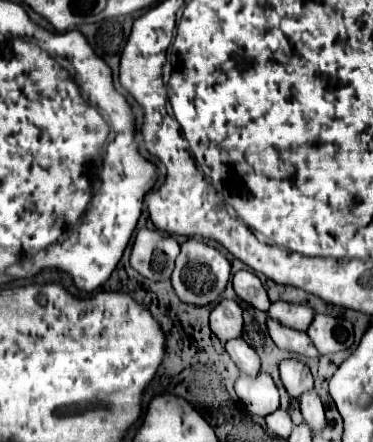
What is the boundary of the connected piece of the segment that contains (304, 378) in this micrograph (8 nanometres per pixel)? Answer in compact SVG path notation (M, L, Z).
M285 359L285 361L281 361L279 371L281 371L281 381L283 381L285 389L293 399L299 399L301 393L307 393L309 389L313 389L311 371L301 361Z

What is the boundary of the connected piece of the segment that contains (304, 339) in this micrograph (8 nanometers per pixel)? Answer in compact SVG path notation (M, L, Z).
M267 319L267 327L269 327L269 335L275 341L275 345L279 349L287 349L293 351L297 355L307 355L307 357L317 357L317 349L315 345L309 341L307 333L299 333L295 329L287 329L283 325L279 325L273 319Z

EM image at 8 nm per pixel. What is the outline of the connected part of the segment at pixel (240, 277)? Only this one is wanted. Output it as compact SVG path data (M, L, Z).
M237 271L233 275L233 289L235 289L239 301L243 301L259 311L267 311L271 305L261 281L251 271Z

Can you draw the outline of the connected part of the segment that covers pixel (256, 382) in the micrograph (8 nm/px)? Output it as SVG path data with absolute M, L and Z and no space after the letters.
M261 371L255 379L241 373L235 383L235 391L251 415L267 417L279 409L279 393L269 373Z

